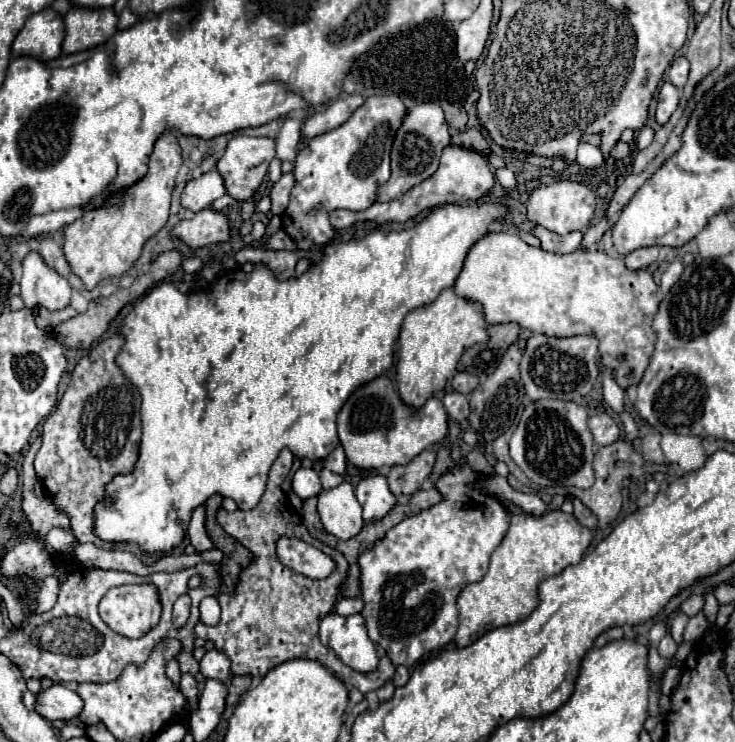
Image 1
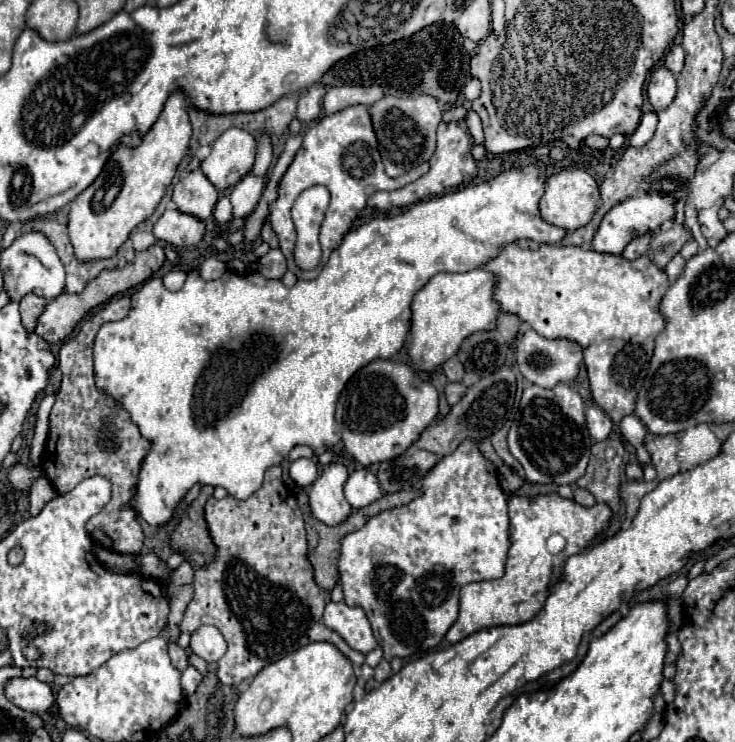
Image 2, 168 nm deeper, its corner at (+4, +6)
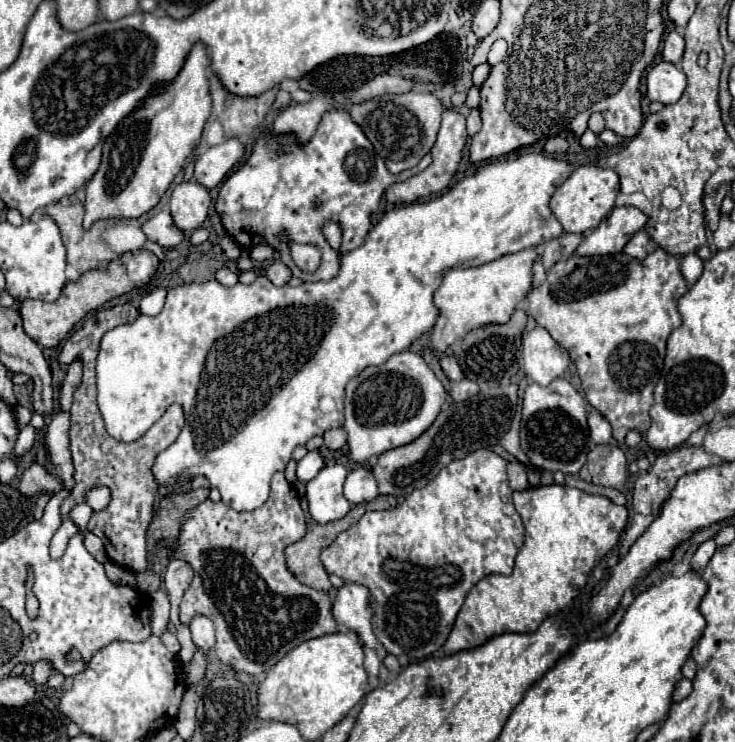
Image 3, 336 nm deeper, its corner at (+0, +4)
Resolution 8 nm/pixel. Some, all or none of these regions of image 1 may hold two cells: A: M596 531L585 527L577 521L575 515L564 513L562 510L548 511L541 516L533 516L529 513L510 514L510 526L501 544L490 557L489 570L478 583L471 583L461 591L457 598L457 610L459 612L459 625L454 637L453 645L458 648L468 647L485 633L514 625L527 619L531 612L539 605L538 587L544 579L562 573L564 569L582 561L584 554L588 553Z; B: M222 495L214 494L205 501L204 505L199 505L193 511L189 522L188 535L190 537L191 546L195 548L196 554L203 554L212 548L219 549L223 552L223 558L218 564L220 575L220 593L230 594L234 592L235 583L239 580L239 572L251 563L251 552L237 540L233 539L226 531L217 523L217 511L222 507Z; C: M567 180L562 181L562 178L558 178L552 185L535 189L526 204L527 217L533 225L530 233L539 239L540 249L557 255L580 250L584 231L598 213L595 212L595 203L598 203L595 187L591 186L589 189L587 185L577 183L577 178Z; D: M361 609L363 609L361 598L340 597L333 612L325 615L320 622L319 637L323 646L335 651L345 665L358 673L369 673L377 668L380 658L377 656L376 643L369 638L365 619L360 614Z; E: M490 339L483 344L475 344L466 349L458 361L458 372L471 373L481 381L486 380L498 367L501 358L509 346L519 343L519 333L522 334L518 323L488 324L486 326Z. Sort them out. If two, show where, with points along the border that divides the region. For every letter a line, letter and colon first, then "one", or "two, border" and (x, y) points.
A: one
B: two, border (204, 505), (204, 529), (214, 547)
C: two, border (533, 225), (539, 224), (562, 235), (576, 230), (583, 231)
D: two, border (333, 611), (342, 615), (359, 613)
E: one

